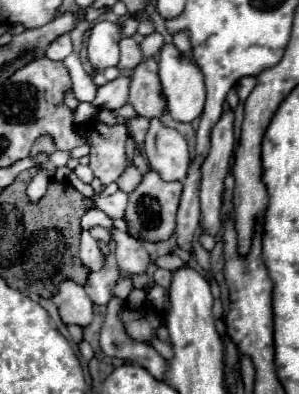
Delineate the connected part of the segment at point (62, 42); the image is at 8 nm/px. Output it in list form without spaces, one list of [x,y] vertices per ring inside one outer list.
[[[61,35],[57,37],[49,47],[47,47],[47,57],[53,59],[53,61],[63,61],[69,53],[73,51],[73,45],[71,45],[71,39],[69,35]]]

